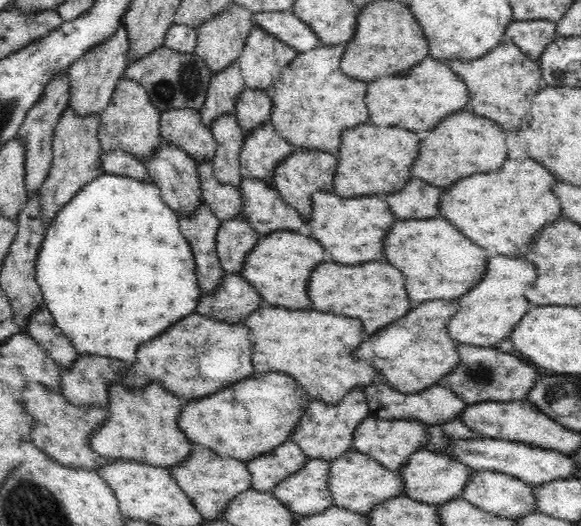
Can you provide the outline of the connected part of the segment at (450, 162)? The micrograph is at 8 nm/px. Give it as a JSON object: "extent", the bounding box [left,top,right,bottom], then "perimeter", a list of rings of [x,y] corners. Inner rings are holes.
{"extent":[411,108,508,189],"perimeter":[[[466,108],[441,118],[436,126],[420,135],[419,148],[411,176],[441,189],[471,174],[500,170],[508,160],[504,129]]]}

